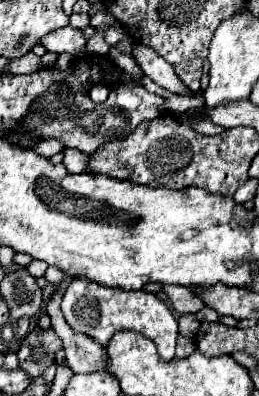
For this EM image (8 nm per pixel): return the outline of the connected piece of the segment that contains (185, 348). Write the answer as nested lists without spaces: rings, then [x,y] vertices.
[[[178,336],[178,342],[176,342],[176,358],[188,358],[188,354],[192,354],[196,350],[194,342],[186,336]]]

